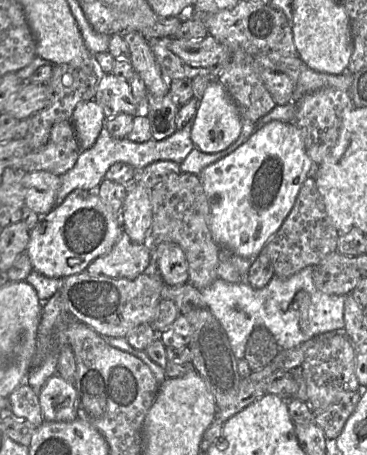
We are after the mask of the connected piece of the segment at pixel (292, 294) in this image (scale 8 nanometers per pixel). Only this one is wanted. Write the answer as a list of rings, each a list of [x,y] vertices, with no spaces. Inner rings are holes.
[[[229,254],[228,260],[245,277],[245,281],[232,284],[218,278],[200,291],[210,311],[226,331],[238,361],[245,358],[247,341],[258,328],[267,329],[281,350],[292,349],[326,332],[343,331],[345,296],[318,290],[313,281],[314,266],[307,266],[288,278],[274,276],[263,288],[254,289],[246,282],[252,260],[234,254]]]

